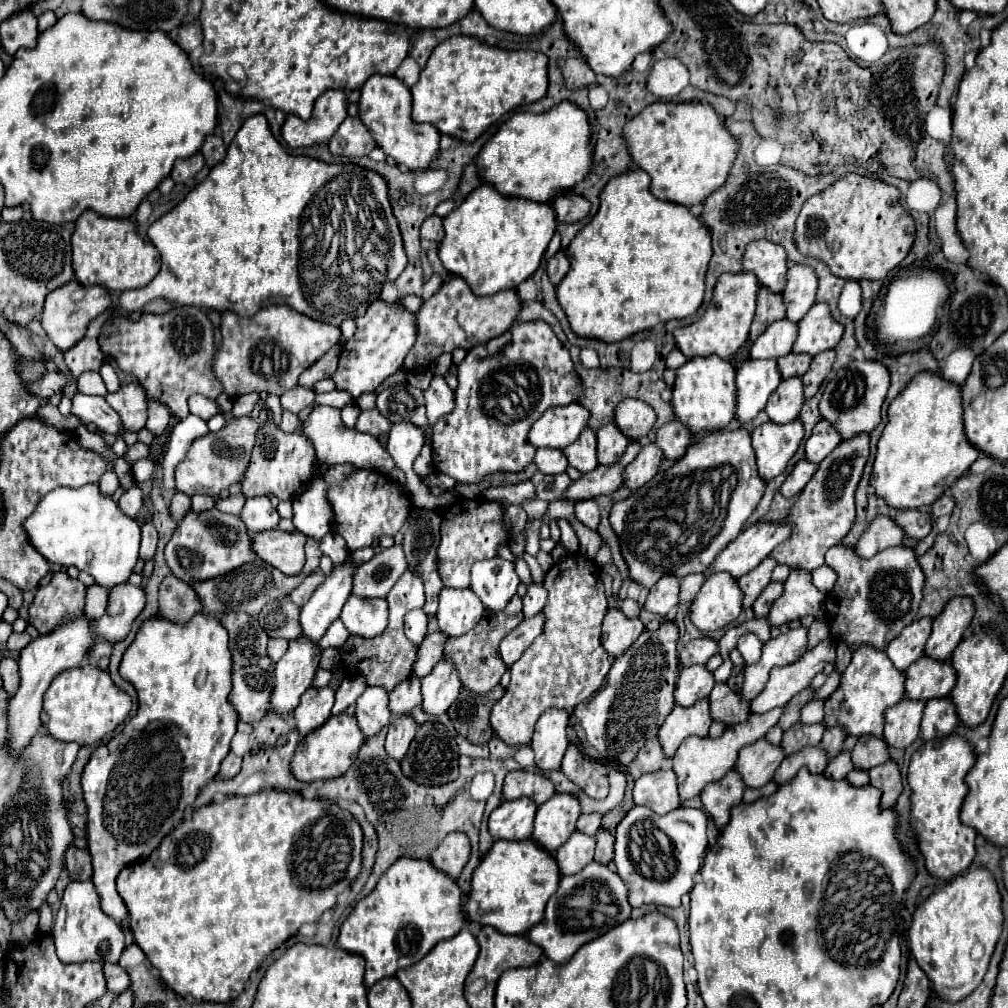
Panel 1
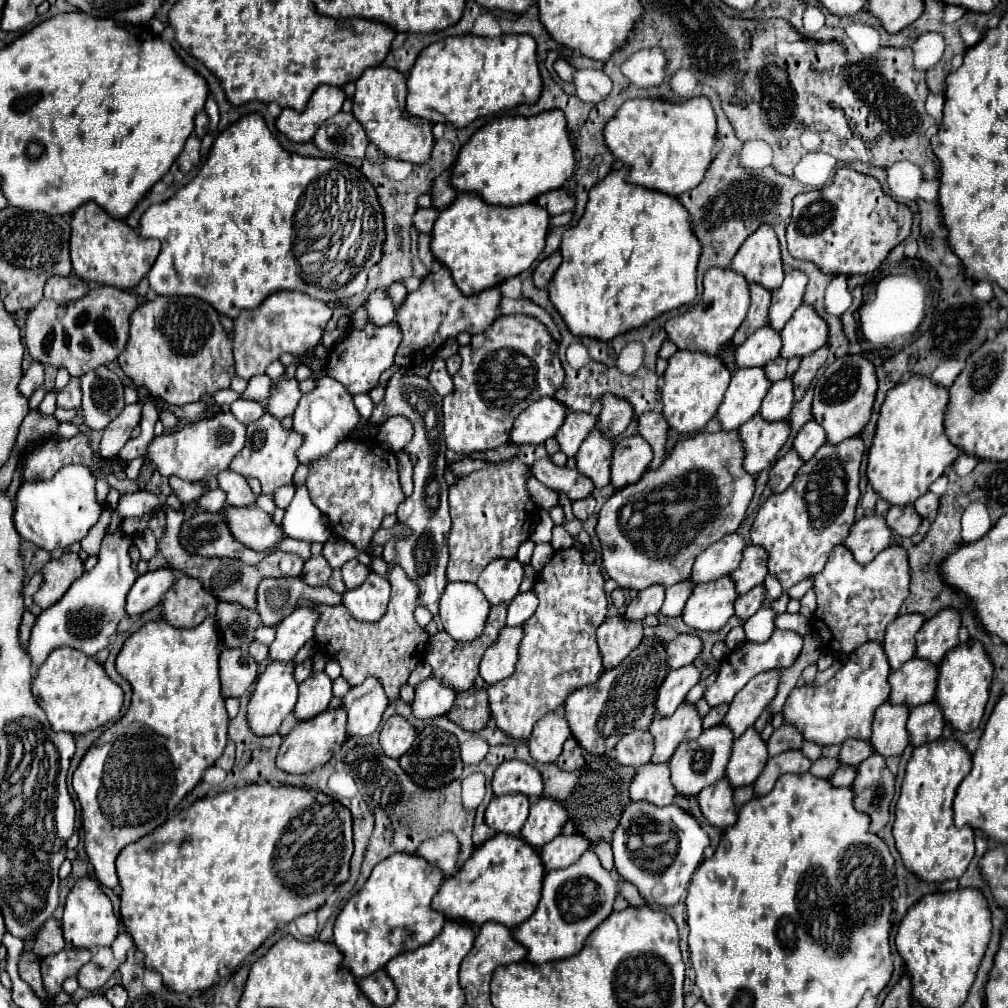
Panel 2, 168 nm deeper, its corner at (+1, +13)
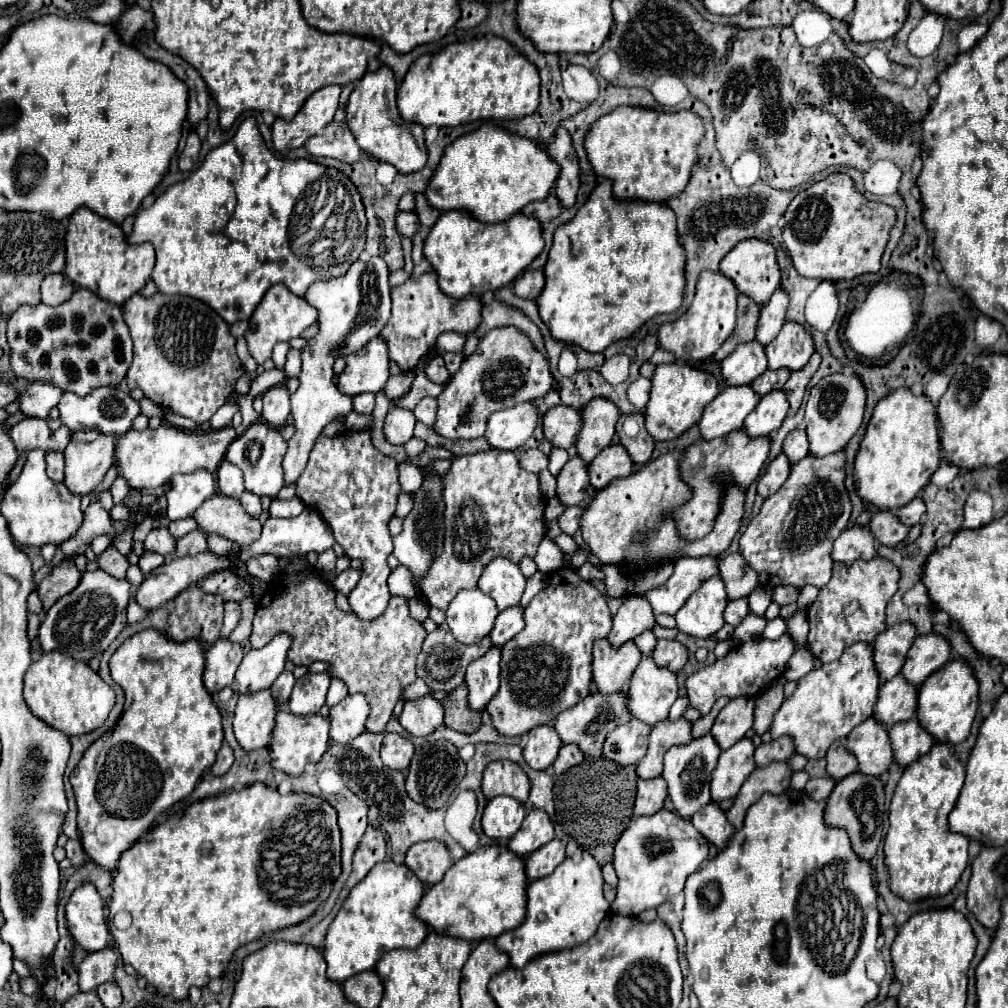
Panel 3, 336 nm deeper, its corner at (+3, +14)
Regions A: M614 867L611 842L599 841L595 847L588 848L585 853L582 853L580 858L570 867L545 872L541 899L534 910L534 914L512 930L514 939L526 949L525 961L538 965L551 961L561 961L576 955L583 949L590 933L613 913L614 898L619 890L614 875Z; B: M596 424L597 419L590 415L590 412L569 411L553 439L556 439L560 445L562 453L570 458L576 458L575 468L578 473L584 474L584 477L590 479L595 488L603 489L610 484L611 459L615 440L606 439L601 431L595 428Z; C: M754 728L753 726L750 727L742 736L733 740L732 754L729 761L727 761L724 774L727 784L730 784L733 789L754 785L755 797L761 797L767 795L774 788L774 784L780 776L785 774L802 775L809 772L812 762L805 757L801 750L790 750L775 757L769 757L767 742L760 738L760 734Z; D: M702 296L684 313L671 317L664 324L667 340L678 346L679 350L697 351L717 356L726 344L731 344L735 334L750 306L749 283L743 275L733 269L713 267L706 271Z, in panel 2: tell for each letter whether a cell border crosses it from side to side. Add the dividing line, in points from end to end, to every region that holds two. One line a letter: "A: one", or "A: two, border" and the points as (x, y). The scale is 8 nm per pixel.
A: two, border (593, 848), (592, 851), (597, 856), (599, 862), (613, 873)
B: two, border (595, 428), (581, 442), (575, 456)
C: two, border (769, 757), (763, 769), (753, 781), (753, 784)
D: one

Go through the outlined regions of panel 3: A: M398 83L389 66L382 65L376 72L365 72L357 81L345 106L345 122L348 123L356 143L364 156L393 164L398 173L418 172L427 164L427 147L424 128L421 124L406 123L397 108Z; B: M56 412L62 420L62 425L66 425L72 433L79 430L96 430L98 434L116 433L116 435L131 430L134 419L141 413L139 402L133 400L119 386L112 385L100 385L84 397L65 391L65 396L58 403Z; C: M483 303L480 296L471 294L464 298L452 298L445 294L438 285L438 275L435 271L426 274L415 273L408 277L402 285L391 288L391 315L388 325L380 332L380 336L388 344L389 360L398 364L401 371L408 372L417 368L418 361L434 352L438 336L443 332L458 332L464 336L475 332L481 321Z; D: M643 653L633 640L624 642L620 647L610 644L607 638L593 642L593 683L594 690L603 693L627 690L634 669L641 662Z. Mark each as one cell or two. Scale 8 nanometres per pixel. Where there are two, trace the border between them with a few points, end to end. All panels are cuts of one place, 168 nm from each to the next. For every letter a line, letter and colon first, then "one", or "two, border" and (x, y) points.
A: one
B: one
C: one
D: one

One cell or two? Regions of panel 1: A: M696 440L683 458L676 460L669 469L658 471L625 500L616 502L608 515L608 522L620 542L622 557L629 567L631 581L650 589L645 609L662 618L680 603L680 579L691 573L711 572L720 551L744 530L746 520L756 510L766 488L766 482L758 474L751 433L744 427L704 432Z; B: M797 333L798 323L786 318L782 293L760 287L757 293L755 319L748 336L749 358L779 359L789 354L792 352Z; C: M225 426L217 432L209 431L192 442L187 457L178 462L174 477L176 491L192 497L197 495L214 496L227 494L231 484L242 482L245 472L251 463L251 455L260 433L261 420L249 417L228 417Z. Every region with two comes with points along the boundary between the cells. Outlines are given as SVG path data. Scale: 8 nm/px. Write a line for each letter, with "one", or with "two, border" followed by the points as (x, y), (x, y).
A: two, border (680, 578), (666, 574), (650, 589)
B: two, border (785, 317), (773, 321), (750, 342)
C: one

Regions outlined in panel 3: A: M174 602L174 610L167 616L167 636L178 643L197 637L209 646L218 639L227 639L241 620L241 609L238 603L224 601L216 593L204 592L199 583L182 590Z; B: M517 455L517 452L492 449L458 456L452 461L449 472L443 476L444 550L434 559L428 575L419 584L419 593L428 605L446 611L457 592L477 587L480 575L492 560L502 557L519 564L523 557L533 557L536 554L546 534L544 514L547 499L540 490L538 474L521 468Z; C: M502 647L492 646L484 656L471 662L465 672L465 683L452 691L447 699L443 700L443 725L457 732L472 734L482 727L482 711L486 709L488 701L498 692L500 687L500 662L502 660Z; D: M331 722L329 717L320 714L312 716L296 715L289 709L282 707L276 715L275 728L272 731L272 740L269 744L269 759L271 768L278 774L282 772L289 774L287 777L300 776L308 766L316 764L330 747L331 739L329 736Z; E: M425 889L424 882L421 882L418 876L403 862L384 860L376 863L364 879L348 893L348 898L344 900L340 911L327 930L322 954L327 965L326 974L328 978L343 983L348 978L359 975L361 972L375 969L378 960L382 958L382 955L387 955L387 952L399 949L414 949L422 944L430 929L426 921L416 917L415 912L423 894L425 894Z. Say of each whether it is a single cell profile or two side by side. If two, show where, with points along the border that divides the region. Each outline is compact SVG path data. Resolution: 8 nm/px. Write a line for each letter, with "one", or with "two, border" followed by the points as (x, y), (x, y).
A: two, border (225, 601), (223, 603), (222, 622), (219, 631), (220, 638)
B: one
C: two, border (465, 683), (468, 691), (467, 703), (481, 711)
D: one
E: one

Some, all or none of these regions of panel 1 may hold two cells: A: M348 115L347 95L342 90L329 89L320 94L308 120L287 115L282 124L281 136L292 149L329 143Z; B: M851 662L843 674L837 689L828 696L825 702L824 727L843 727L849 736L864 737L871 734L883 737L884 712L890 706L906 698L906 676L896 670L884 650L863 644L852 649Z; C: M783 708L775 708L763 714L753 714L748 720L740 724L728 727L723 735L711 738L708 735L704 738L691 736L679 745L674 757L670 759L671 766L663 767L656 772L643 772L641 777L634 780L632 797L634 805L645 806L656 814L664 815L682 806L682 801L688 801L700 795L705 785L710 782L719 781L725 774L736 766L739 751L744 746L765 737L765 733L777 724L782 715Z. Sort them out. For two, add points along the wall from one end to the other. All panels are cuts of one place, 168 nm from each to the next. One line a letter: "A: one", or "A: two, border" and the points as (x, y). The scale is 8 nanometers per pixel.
A: one
B: one
C: two, border (671, 766), (675, 774), (678, 796), (681, 801)

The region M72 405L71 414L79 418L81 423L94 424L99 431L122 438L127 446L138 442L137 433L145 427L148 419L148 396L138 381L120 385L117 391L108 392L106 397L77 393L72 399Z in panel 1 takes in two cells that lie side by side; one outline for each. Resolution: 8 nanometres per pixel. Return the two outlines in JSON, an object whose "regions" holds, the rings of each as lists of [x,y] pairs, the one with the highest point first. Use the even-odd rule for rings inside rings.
{"regions":[[[[129,382],[114,392],[108,392],[105,401],[119,414],[124,429],[138,433],[148,419],[148,396],[140,382]]],[[[77,393],[72,399],[72,405],[71,414],[79,418],[84,425],[94,424],[99,431],[125,440],[127,446],[138,442],[137,433],[124,429],[119,414],[109,406],[105,397]]]]}

